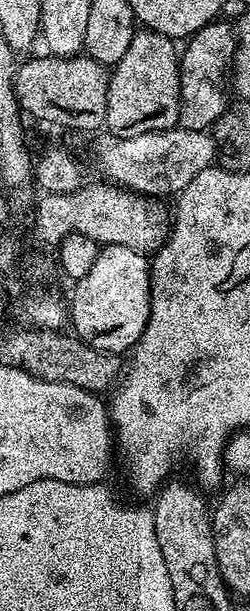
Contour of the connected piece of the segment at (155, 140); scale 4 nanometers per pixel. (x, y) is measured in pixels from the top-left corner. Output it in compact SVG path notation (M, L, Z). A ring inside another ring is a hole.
M176 126L168 131L140 133L140 137L116 137L107 134L94 147L98 167L109 182L151 197L177 196L204 169L215 162L213 134Z

